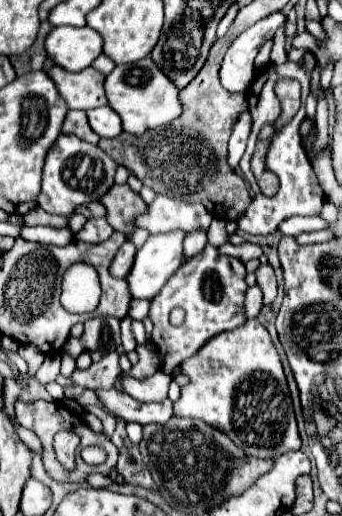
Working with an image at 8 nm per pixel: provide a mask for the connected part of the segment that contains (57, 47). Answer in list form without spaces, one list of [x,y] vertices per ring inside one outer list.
[[[55,27],[45,39],[47,57],[67,71],[83,71],[103,53],[103,37],[91,27]]]

